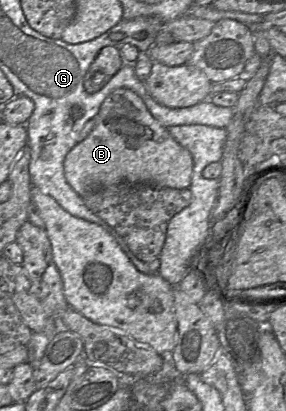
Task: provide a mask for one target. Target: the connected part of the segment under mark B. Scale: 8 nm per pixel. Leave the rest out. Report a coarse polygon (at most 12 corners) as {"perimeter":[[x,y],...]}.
{"perimeter":[[114,90],[66,155],[81,197],[122,183],[189,188],[191,153]]}

